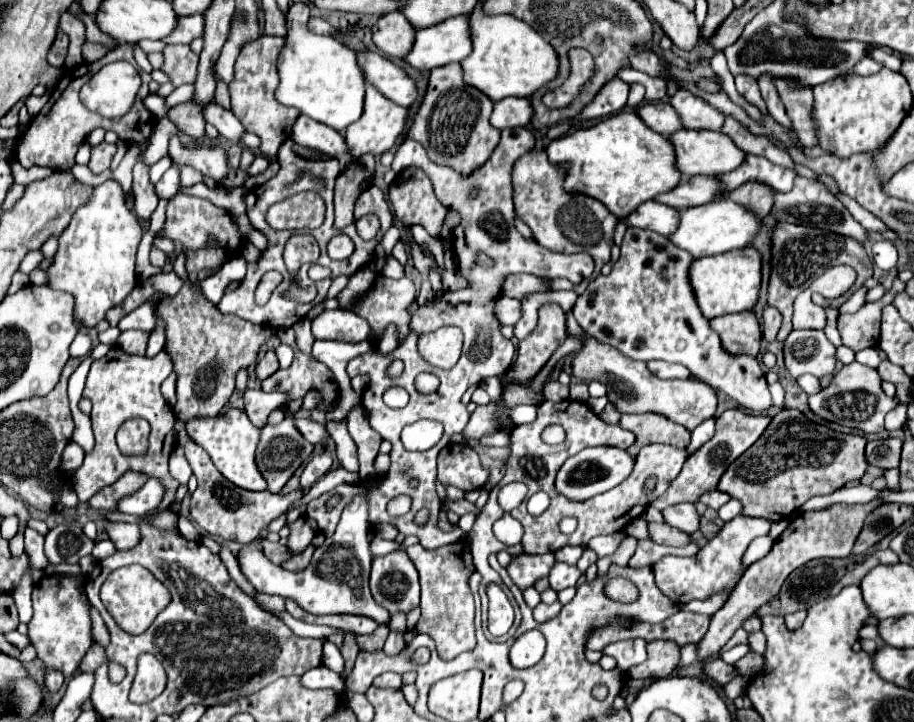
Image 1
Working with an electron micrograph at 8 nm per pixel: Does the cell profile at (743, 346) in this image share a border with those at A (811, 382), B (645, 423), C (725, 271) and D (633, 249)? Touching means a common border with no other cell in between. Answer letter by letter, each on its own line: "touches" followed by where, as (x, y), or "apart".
A: apart
B: apart
C: touches (730, 313)
D: touches (722, 345)

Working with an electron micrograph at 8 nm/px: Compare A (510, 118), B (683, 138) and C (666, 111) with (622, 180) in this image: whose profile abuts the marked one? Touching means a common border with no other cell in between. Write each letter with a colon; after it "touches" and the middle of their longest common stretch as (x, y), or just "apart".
A: apart
B: touches (674, 158)
C: touches (647, 125)

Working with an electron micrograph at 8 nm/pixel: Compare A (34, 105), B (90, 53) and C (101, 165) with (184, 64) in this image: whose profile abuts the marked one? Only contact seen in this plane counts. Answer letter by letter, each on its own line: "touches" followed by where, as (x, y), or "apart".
A: apart
B: apart
C: apart

